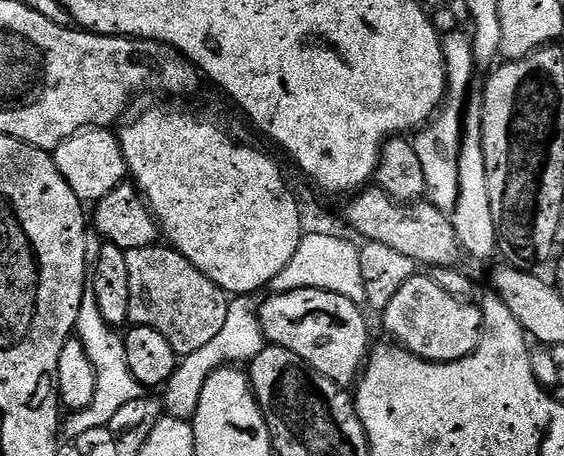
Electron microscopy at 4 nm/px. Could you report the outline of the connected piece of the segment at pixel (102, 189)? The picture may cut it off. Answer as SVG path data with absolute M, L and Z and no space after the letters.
M87 128L77 130L52 151L60 176L68 180L68 188L76 192L83 204L96 204L108 192L127 181L128 171L119 135L110 128Z

